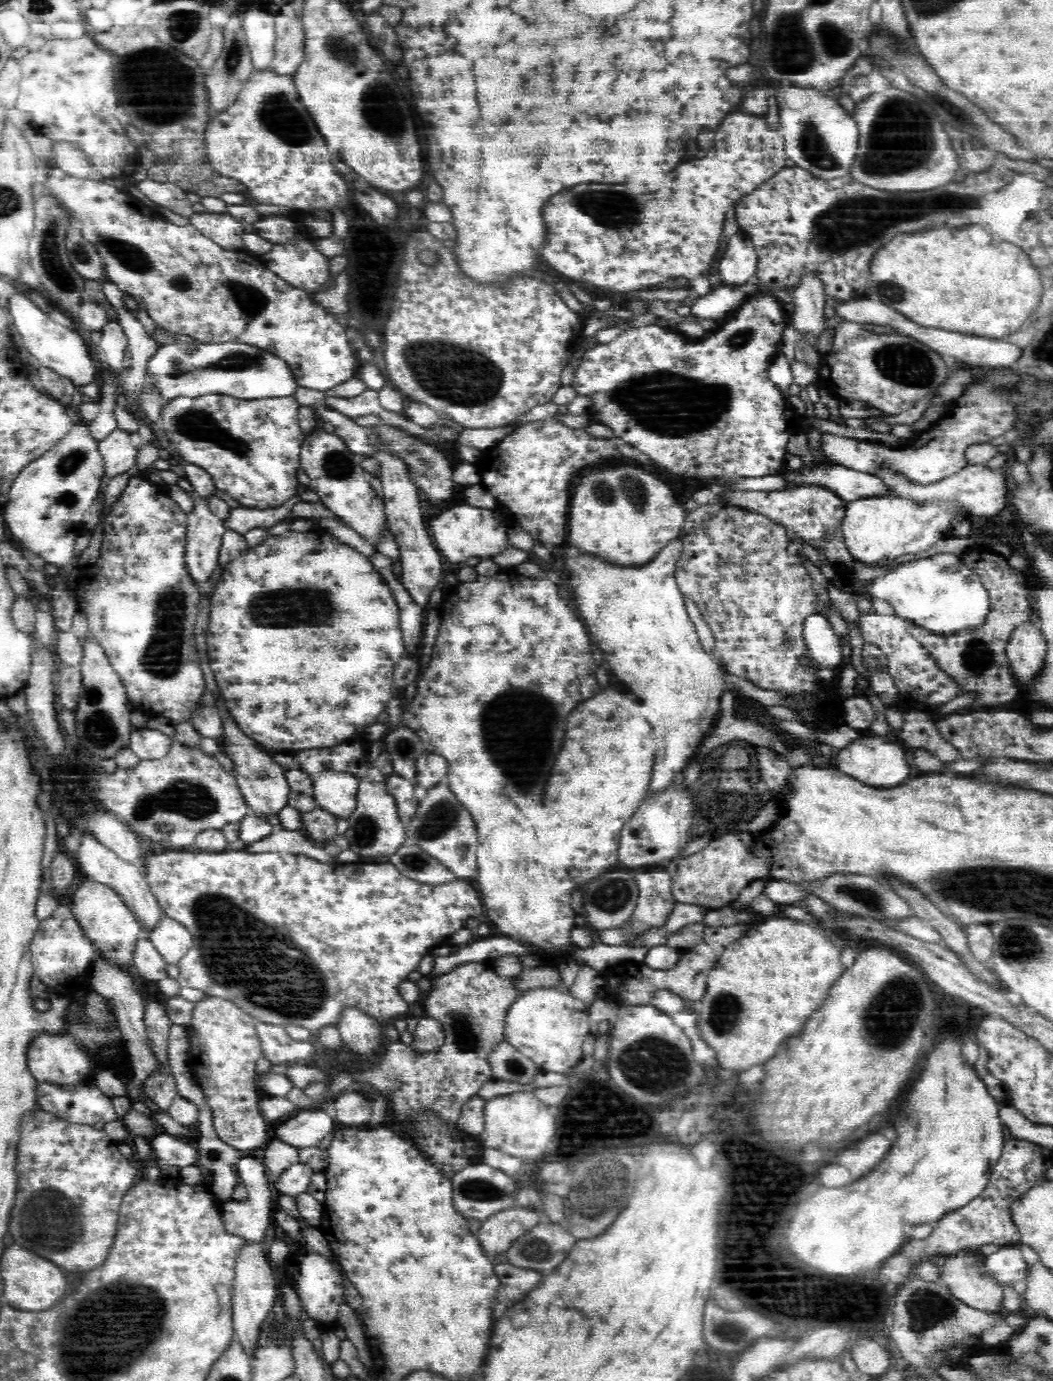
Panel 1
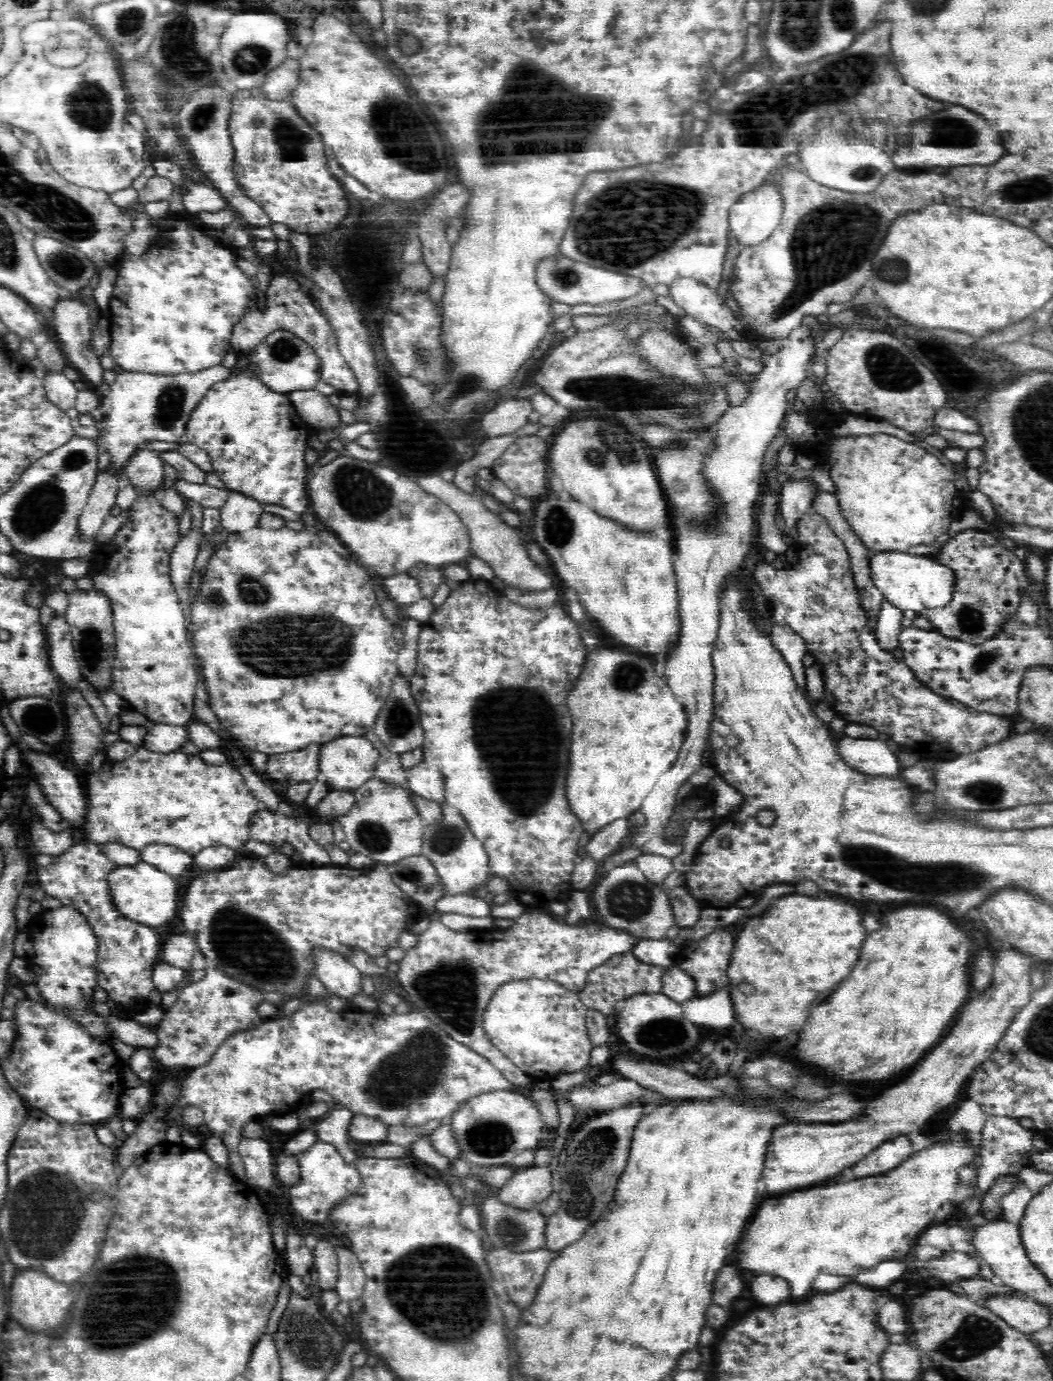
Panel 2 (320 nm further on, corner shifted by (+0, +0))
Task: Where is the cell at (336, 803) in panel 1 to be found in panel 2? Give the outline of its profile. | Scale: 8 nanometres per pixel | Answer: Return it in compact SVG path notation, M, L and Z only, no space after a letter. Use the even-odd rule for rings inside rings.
M343 736L323 744L319 756L319 779L332 791L354 793L366 781L375 779L378 750L363 736Z

